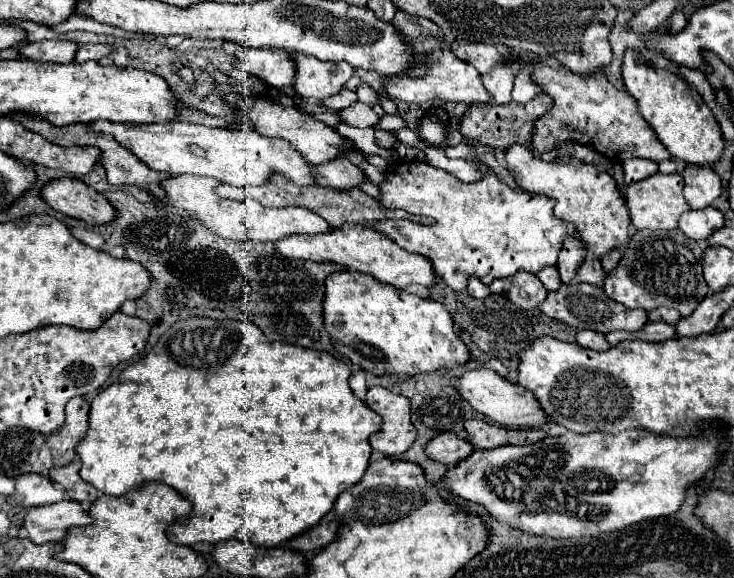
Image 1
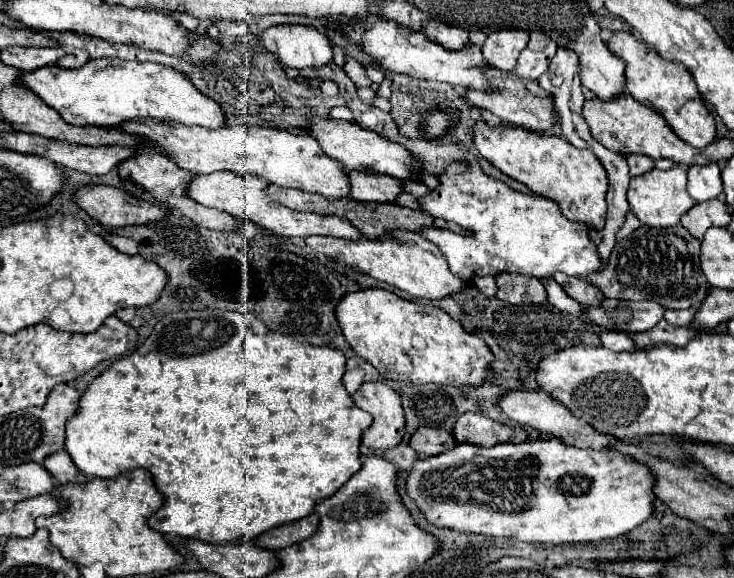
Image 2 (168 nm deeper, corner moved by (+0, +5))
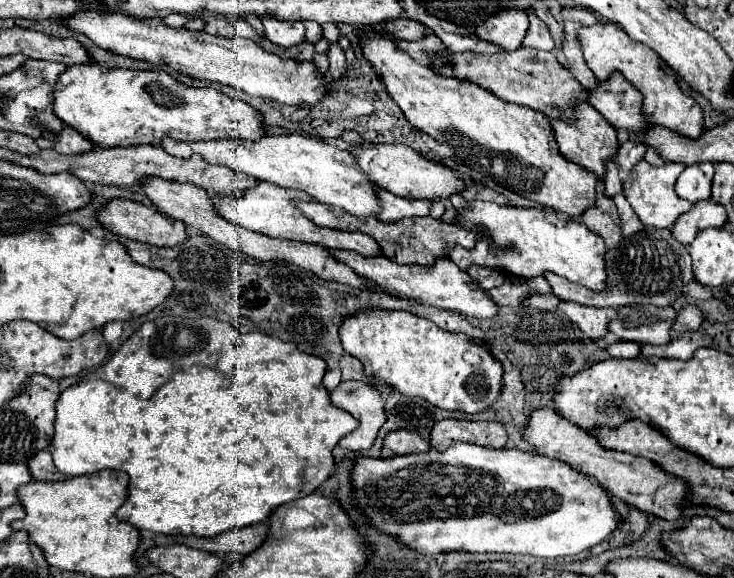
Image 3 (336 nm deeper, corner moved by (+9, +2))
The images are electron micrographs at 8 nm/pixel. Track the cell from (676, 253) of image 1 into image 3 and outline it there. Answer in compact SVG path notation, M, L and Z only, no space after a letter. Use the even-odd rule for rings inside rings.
M646 227L644 231L626 237L620 245L612 247L606 253L608 265L608 289L604 293L592 293L582 285L570 283L568 279L544 273L548 279L552 293L562 301L574 301L590 307L624 307L624 305L676 305L684 299L684 287L694 279L692 261L686 247L676 241L676 237L668 229Z

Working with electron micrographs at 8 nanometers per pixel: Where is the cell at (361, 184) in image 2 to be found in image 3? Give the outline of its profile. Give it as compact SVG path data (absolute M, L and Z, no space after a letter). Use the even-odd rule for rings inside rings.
M378 189L378 193L382 201L382 213L378 219L384 223L394 223L404 217L426 217L430 213L430 201L408 201L386 189Z

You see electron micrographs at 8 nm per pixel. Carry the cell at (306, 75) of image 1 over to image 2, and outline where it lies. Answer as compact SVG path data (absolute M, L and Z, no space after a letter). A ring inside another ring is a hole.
M303 24L271 26L259 34L259 42L267 52L277 56L281 66L287 66L287 68L297 68L297 70L315 68L317 70L317 68L329 66L333 62L333 48L331 48L327 36L323 32L319 32L315 26L303 26Z

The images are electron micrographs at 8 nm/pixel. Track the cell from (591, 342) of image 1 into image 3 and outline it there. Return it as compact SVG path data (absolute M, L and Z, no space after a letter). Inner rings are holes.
M620 341L620 343L614 343L610 345L606 351L610 357L616 357L616 359L634 359L634 357L640 357L640 343L632 343L632 341Z

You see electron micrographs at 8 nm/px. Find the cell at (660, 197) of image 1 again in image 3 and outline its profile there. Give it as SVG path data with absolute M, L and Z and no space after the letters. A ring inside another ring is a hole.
M644 159L632 167L632 171L628 173L626 181L624 181L624 197L628 199L628 203L634 207L636 215L640 217L640 221L648 227L672 227L674 221L692 209L692 203L686 199L680 199L674 191L676 179L678 175L684 171L686 165L682 163L664 163L662 167L652 167L650 163L646 163Z

